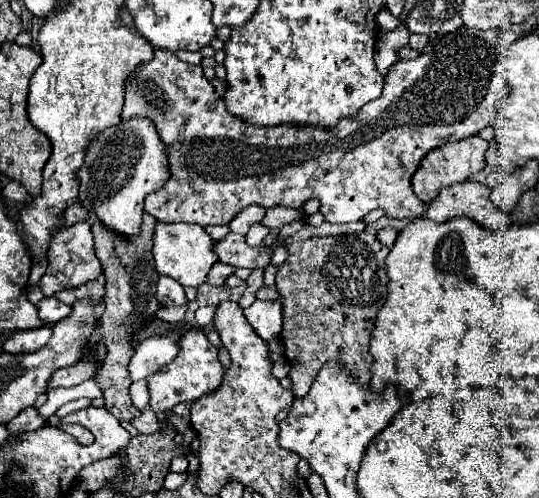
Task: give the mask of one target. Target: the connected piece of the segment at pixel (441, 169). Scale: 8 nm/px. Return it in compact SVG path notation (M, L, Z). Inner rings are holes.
M469 136L469 138L463 138L459 142L449 142L449 144L443 144L431 152L425 154L425 158L421 160L419 164L419 170L413 174L413 190L419 198L423 198L423 202L431 202L439 188L441 186L449 186L453 182L463 182L467 180L473 172L479 172L483 170L485 166L485 150L487 150L489 142L483 140L481 136Z

